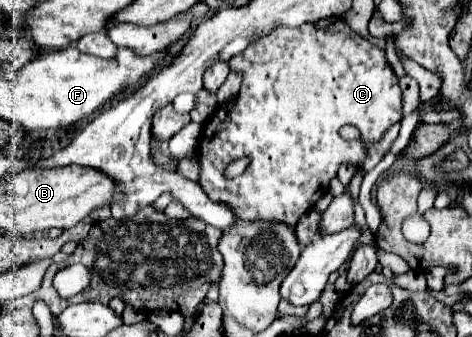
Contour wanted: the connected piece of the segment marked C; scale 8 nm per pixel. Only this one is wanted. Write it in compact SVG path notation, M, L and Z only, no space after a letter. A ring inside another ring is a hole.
M341 17L335 19L333 23L325 25L325 27L319 27L317 23L303 23L301 27L287 27L287 25L279 25L277 29L273 29L269 35L265 37L259 37L255 39L243 53L231 57L227 61L229 69L233 73L241 73L243 81L241 81L241 89L235 97L231 97L227 103L223 105L217 105L213 117L203 125L203 135L201 135L201 141L197 145L197 155L199 155L199 163L201 163L201 171L199 171L199 185L203 185L203 189L207 191L207 195L211 195L213 201L223 201L223 203L229 203L237 217L243 219L243 221L279 221L279 223L285 223L285 225L291 225L295 227L295 223L299 221L299 217L303 213L307 213L309 209L315 207L315 203L329 191L329 181L333 177L337 177L337 171L343 163L349 163L349 165L355 165L355 167L361 167L365 157L367 157L367 145L371 143L377 143L385 131L397 123L399 119L403 119L403 111L401 111L401 89L397 85L397 75L393 73L391 65L387 63L385 59L385 51L379 51L377 47L373 47L369 41L365 41L363 37L359 37ZM343 125L355 125L359 131L361 131L361 139L359 141L345 141L341 139L339 135L339 129ZM241 157L251 157L251 163L247 165L245 173L239 175L239 177L233 177L233 179L227 179L225 177L225 167Z

